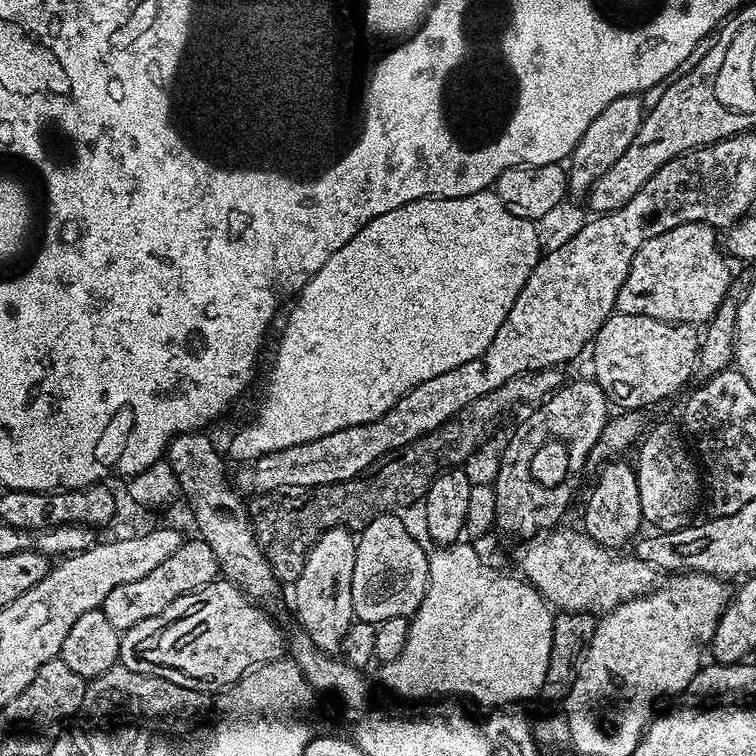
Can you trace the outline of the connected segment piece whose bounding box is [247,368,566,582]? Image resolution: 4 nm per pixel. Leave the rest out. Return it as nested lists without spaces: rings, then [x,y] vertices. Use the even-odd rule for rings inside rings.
[[[544,368],[541,372],[526,372],[523,376],[506,382],[506,386],[498,386],[498,390],[478,398],[478,402],[470,402],[470,406],[466,406],[466,410],[459,412],[450,422],[438,426],[438,430],[378,458],[378,462],[369,466],[363,476],[355,476],[353,480],[337,484],[318,485],[316,488],[265,494],[252,502],[256,504],[249,503],[247,509],[252,521],[252,531],[256,534],[256,546],[260,549],[260,555],[272,567],[272,573],[276,575],[277,581],[294,582],[300,577],[302,566],[308,557],[308,551],[312,549],[314,542],[318,542],[318,538],[322,534],[326,534],[326,530],[331,528],[362,530],[374,518],[400,514],[403,513],[403,508],[408,508],[411,504],[419,505],[423,501],[424,495],[428,493],[428,488],[434,482],[434,478],[438,478],[440,472],[463,465],[465,463],[463,460],[470,459],[507,422],[511,412],[516,412],[519,408],[528,410],[533,406],[543,404],[557,388],[565,383],[566,377],[562,373],[563,371],[555,368]]]

